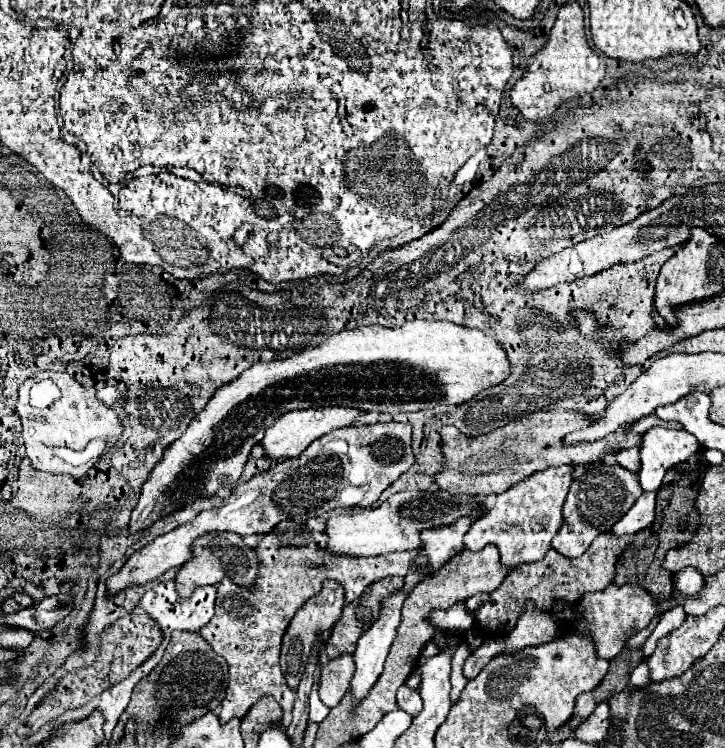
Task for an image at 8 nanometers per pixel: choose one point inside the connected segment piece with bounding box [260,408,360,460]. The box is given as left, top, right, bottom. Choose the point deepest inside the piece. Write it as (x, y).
(291, 433)

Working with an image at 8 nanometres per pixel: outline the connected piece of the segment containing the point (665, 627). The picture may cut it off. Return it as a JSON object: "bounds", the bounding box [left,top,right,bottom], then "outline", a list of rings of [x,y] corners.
{"bounds":[644,606,686,656],"outline":[[[676,606],[676,608],[672,608],[672,610],[668,610],[668,612],[660,618],[656,630],[654,630],[654,632],[650,634],[650,638],[646,640],[646,644],[644,644],[644,656],[650,656],[650,654],[654,652],[656,642],[658,642],[662,636],[666,636],[668,632],[672,632],[674,628],[678,628],[684,618],[686,618],[684,606]]]}

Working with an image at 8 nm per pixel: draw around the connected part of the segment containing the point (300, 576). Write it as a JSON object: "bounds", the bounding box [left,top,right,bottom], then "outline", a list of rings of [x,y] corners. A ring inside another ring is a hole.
{"bounds":[200,516,416,720],"outline":[[[324,516],[308,520],[306,524],[296,524],[292,520],[284,520],[280,524],[276,524],[276,528],[272,532],[260,534],[260,542],[254,548],[256,556],[258,556],[258,578],[254,582],[252,588],[242,588],[238,584],[232,582],[232,578],[224,578],[220,584],[216,584],[218,594],[216,594],[216,614],[214,618],[200,628],[200,636],[204,640],[208,640],[208,644],[214,648],[216,654],[220,654],[226,662],[228,662],[228,690],[226,690],[226,698],[222,700],[220,706],[220,720],[230,720],[230,718],[242,718],[250,706],[264,694],[270,694],[278,700],[278,704],[282,706],[282,710],[292,710],[296,692],[292,688],[288,688],[286,678],[280,670],[278,664],[278,656],[280,656],[280,642],[282,636],[292,620],[292,616],[296,614],[296,610],[304,604],[304,600],[308,600],[310,596],[316,596],[316,592],[322,586],[322,580],[332,578],[336,582],[340,582],[346,590],[346,600],[356,600],[360,598],[360,594],[372,584],[378,582],[386,576],[404,576],[408,572],[408,564],[412,560],[416,560],[416,552],[392,552],[392,554],[384,554],[384,556],[372,556],[372,558],[350,558],[350,556],[328,556],[326,552],[326,536],[322,534],[324,530]],[[304,542],[310,544],[320,544],[318,548],[306,548]]]}

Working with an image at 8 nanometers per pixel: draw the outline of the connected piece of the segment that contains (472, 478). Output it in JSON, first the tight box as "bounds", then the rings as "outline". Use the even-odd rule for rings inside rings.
{"bounds":[432,412,680,496],"outline":[[[532,412],[518,420],[510,420],[506,426],[496,428],[488,434],[480,436],[466,436],[454,426],[446,426],[442,432],[442,456],[444,456],[444,470],[436,472],[432,478],[436,486],[450,494],[474,494],[474,496],[488,496],[488,494],[500,494],[504,488],[510,488],[516,484],[516,480],[524,480],[524,476],[530,476],[538,468],[548,468],[554,464],[574,464],[588,468],[590,464],[596,464],[602,460],[604,454],[628,448],[628,446],[640,446],[642,434],[652,426],[664,426],[664,428],[680,428],[680,424],[664,422],[658,416],[646,416],[638,422],[634,422],[634,428],[630,430],[617,430],[606,438],[592,442],[592,444],[580,444],[572,448],[564,448],[560,444],[560,438],[566,434],[580,430],[588,426],[592,420],[584,412]]]}

